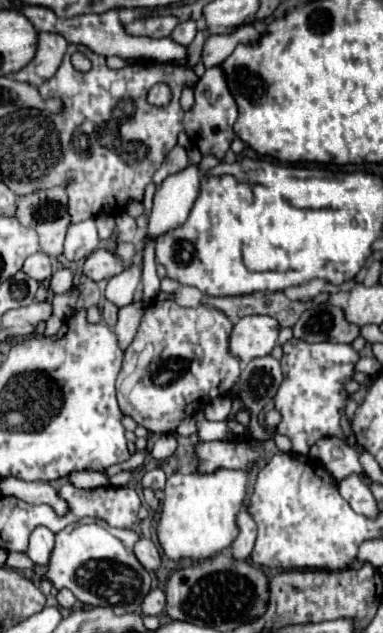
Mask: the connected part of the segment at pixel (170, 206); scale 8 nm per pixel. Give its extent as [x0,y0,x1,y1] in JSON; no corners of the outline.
[148,166,200,238]

